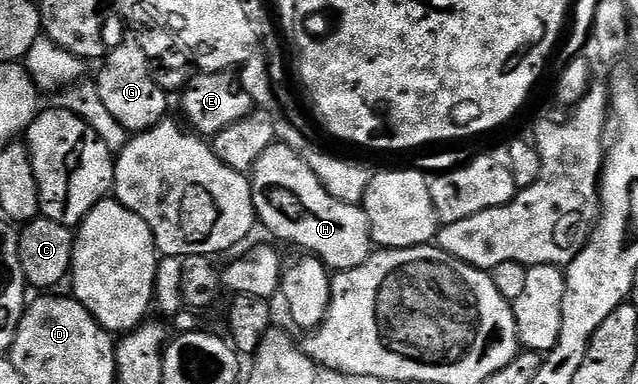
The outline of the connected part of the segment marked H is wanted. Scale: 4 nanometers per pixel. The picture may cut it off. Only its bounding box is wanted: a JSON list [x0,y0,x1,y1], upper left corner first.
[249,144,373,272]

